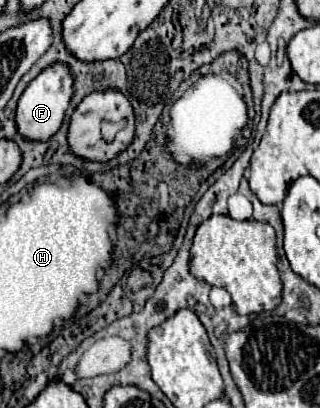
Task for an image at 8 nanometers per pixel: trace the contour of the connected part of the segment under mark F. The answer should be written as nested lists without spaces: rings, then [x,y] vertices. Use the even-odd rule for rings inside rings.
[[[54,62],[48,68],[44,68],[24,90],[18,108],[16,108],[16,124],[22,136],[28,140],[48,140],[58,132],[58,128],[64,122],[66,110],[70,106],[70,98],[74,94],[74,76],[68,64]]]

